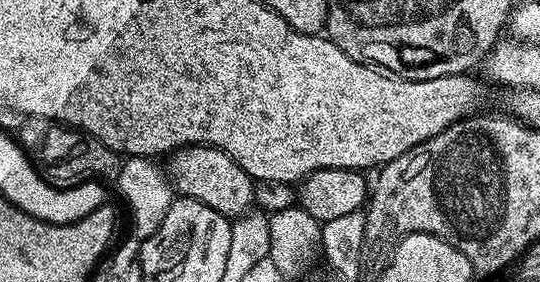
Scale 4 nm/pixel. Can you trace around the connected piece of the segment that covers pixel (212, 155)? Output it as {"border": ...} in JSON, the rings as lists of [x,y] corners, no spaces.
{"border":[[[191,144],[188,148],[177,148],[175,152],[169,153],[166,162],[164,171],[169,176],[170,183],[179,197],[204,202],[208,206],[212,206],[212,210],[216,210],[221,216],[227,218],[237,218],[251,211],[250,203],[254,200],[256,182],[224,150],[207,144]]]}

